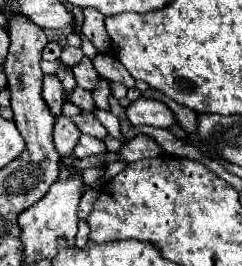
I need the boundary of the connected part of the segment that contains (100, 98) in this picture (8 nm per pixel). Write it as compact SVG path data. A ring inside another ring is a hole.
M100 77L97 87L99 88L95 88L92 91L94 102L98 108L109 111L110 105L108 98L111 94L111 91L107 80L104 80L102 77Z

